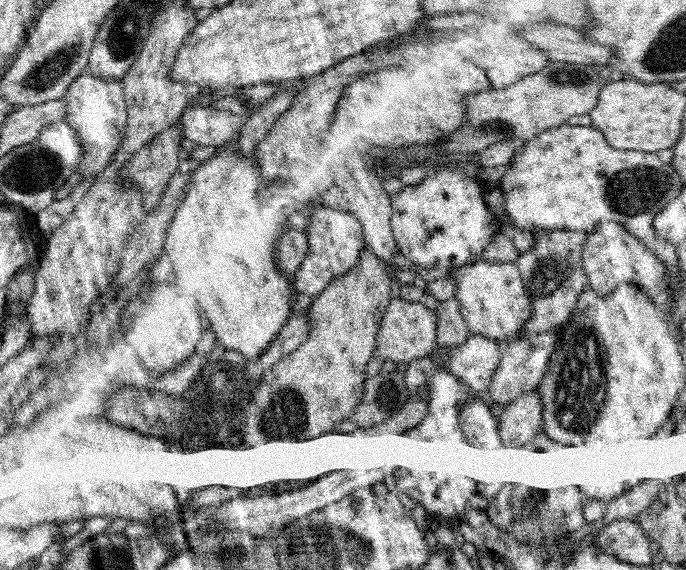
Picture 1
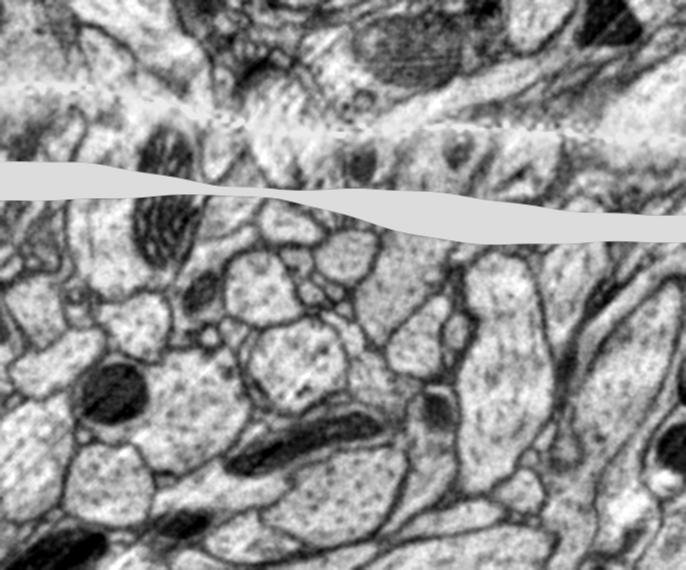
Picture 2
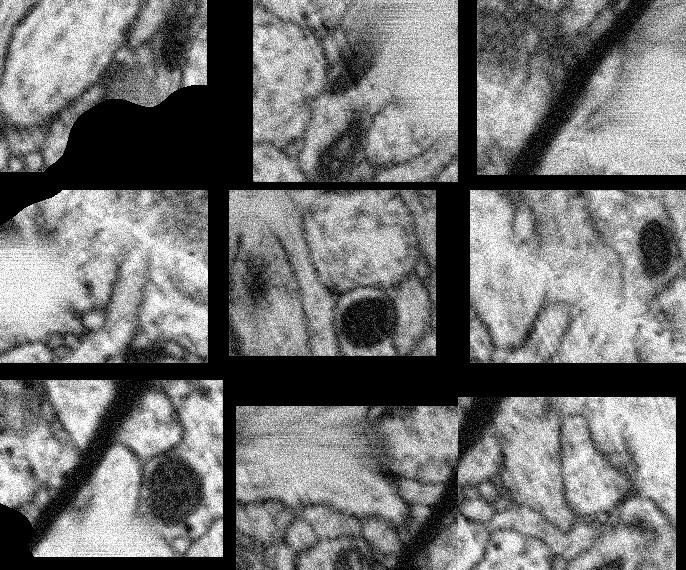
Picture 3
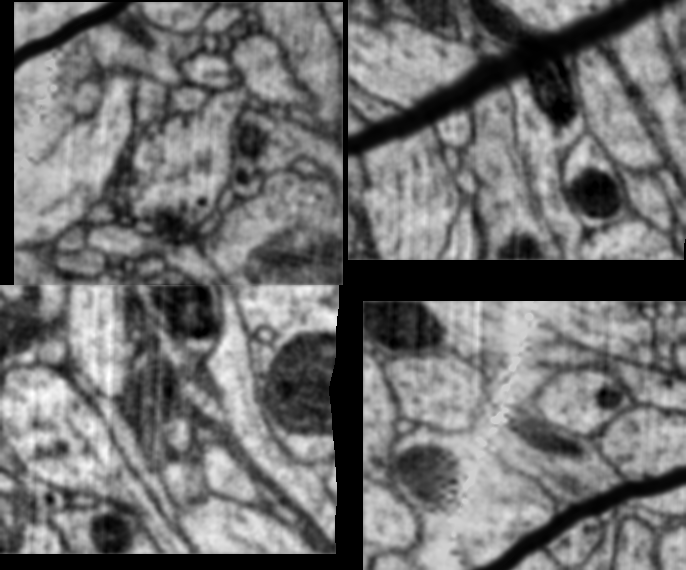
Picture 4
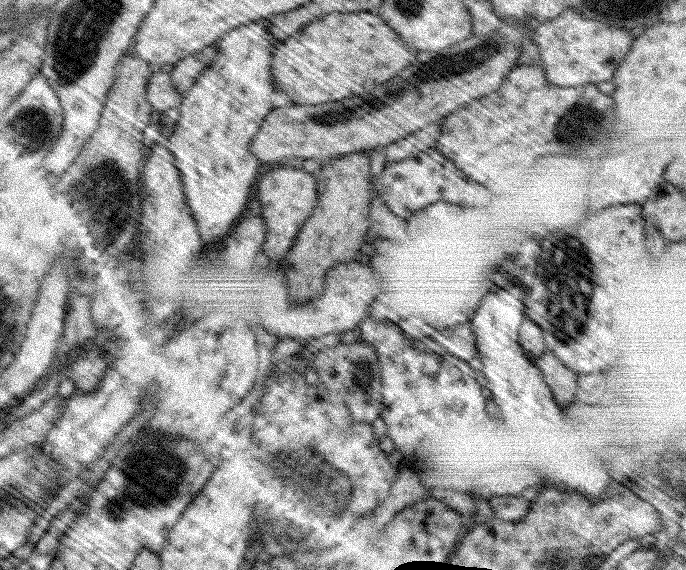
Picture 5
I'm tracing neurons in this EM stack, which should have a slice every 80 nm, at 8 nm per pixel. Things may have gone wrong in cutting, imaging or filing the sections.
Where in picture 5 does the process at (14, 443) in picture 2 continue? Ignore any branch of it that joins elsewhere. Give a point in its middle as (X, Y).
(665, 71)

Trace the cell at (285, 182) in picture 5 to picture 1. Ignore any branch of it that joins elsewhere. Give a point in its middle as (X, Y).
(335, 240)

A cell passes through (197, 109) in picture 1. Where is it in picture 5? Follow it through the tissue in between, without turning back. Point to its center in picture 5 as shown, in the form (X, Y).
(163, 95)

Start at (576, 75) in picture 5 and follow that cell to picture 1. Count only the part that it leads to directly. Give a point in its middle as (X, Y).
(638, 116)

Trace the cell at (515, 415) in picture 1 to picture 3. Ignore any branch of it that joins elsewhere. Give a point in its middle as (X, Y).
(385, 538)

